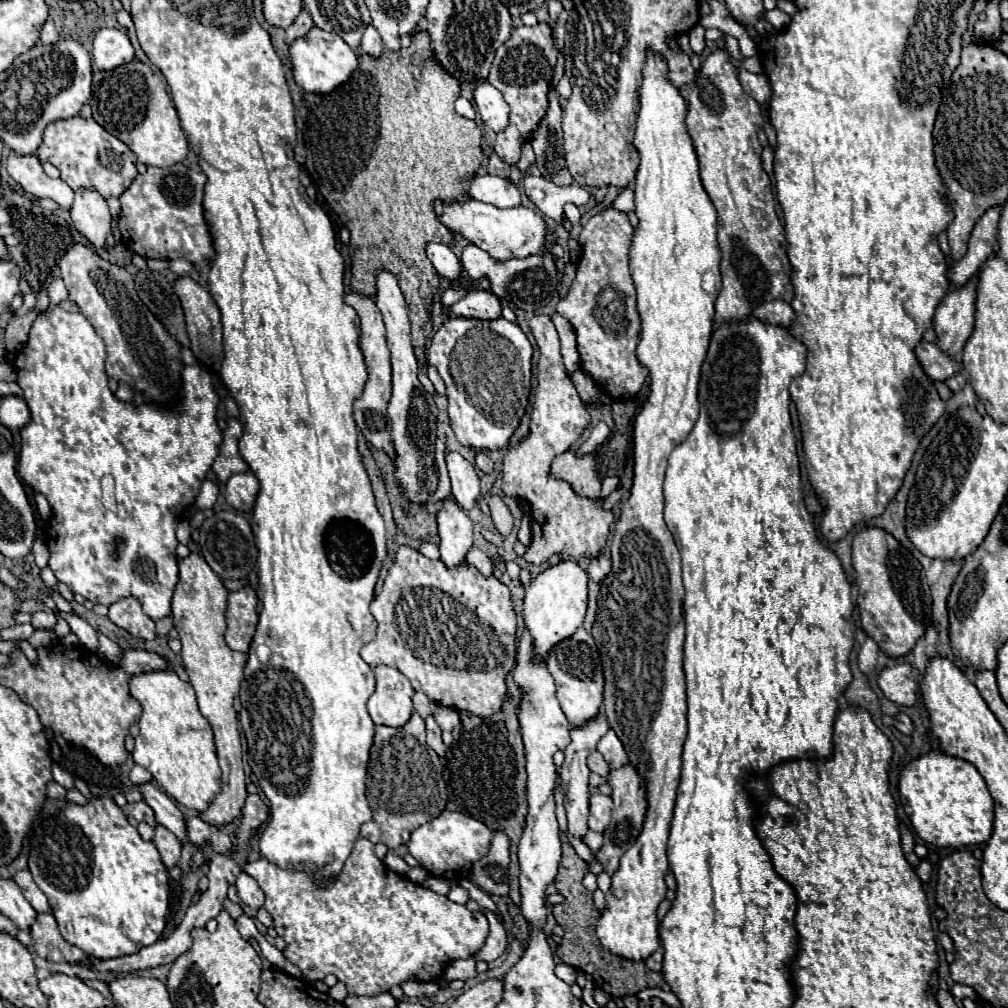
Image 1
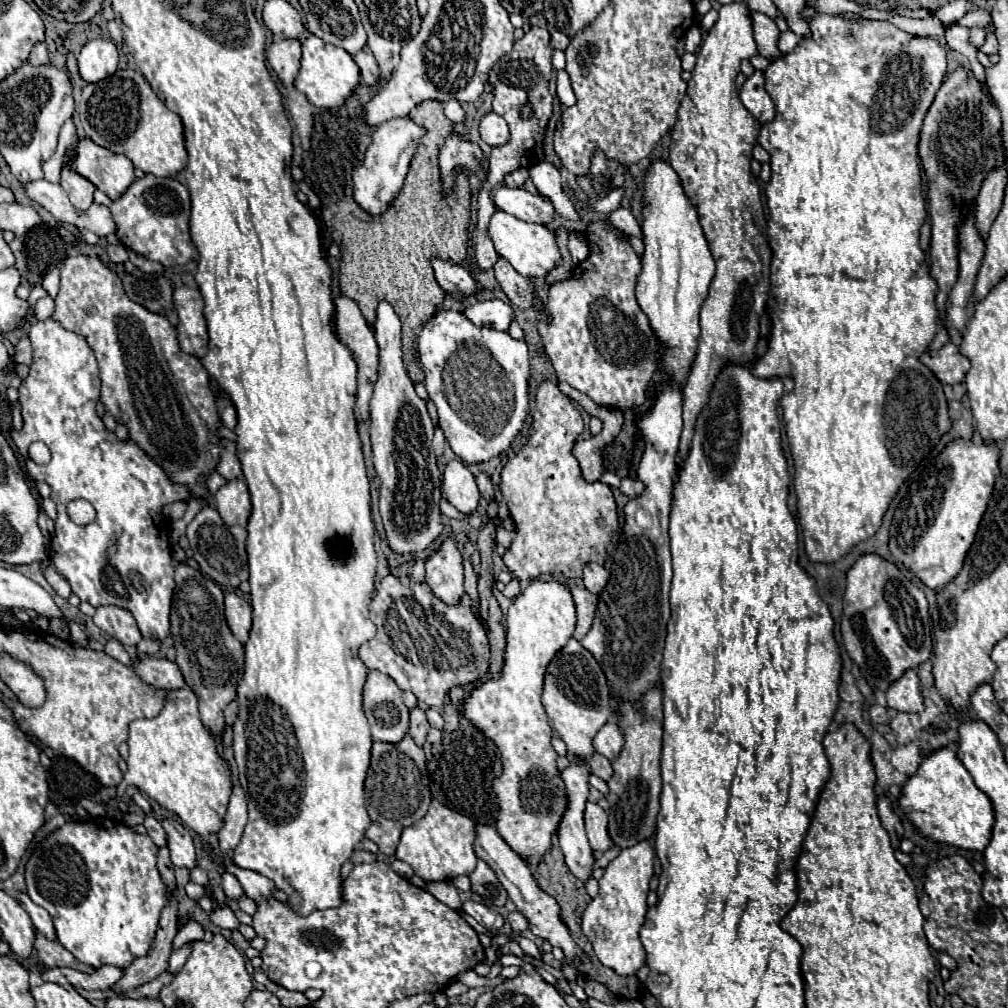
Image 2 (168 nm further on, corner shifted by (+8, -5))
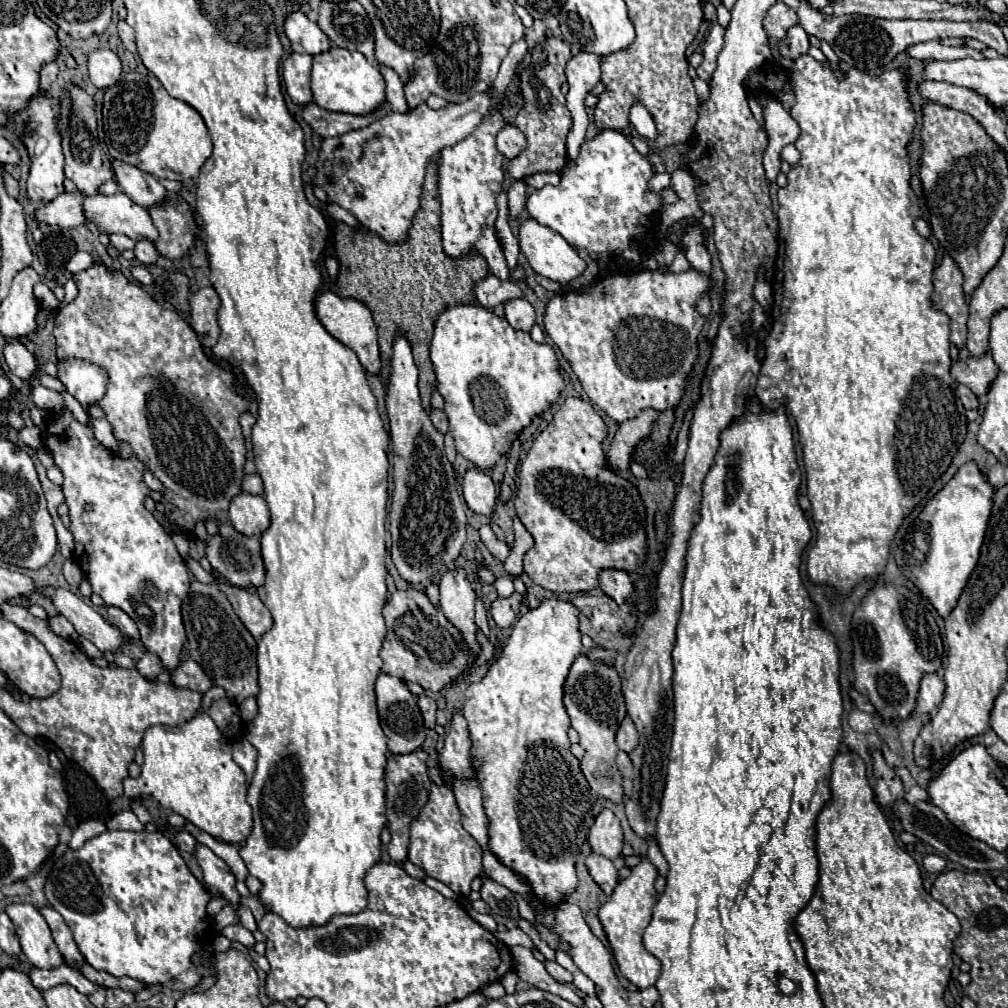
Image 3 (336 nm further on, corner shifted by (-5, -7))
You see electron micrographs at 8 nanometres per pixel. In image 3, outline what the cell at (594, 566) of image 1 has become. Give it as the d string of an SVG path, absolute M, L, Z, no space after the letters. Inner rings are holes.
M604 570L600 574L600 588L612 600L624 604L634 594L634 580L624 570Z

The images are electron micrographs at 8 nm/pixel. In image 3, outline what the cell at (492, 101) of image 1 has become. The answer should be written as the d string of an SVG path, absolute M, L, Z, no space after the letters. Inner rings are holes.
M508 124L508 126L504 126L504 128L498 132L498 136L496 136L496 146L498 146L498 150L500 150L508 160L512 160L512 158L516 158L516 156L526 148L526 138L524 138L524 134L522 134L516 126Z

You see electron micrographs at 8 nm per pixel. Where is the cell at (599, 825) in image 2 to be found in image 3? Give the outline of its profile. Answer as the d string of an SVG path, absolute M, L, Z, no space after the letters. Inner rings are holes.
M606 808L596 816L596 822L588 834L588 846L594 854L606 856L608 860L616 860L618 856L622 856L624 834L620 828L620 820L612 810Z

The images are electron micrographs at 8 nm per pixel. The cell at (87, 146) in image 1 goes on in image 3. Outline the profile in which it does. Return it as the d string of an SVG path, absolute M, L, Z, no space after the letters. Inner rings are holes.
M114 160L112 168L122 192L132 198L138 206L154 208L166 200L168 192L154 176L144 174L142 170L136 170L136 166L128 166L120 160Z

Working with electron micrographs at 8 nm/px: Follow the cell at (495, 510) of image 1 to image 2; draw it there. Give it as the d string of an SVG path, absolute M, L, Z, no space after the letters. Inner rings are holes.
M479 474L477 476L477 486L479 486L479 492L481 496L487 500L487 502L493 502L493 486L491 486L491 480L487 474Z

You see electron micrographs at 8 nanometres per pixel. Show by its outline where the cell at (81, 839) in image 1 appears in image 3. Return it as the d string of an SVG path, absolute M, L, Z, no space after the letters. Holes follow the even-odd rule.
M106 830L90 840L80 850L66 850L66 854L54 864L46 882L46 898L54 910L62 914L72 930L86 962L112 976L130 976L144 984L160 984L168 990L190 990L202 976L192 962L194 952L200 948L198 938L206 942L210 928L206 904L212 894L190 872L176 846L162 832L130 832L130 830Z

